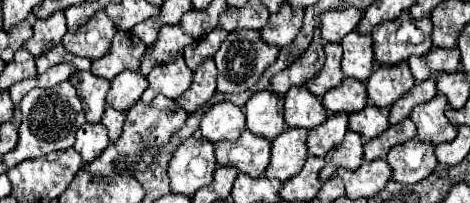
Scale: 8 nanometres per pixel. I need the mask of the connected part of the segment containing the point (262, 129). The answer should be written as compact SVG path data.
M257 91L245 105L247 129L259 137L275 139L283 129L283 97L273 91Z

